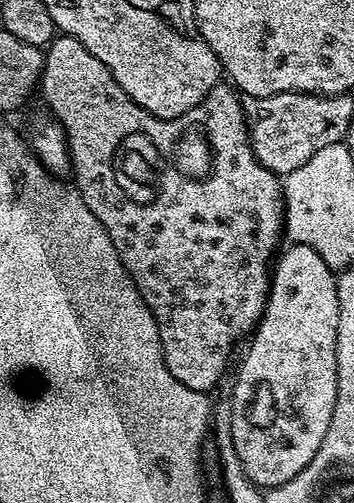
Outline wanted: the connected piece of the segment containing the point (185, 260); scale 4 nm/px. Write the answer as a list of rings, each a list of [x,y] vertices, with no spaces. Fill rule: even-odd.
[[[60,34],[48,43],[44,50],[44,72],[40,75],[39,89],[44,90],[44,100],[52,109],[51,117],[60,123],[64,130],[64,138],[68,141],[68,155],[72,157],[71,177],[76,177],[74,188],[82,196],[86,208],[98,216],[98,220],[106,228],[114,248],[124,265],[124,273],[134,280],[140,293],[140,301],[149,315],[156,322],[156,337],[162,348],[162,356],[166,368],[170,368],[170,376],[178,380],[178,384],[186,384],[186,388],[215,391],[219,380],[229,369],[228,357],[239,338],[247,339],[260,325],[264,308],[268,305],[270,289],[270,263],[277,257],[276,245],[282,240],[285,229],[285,198],[282,182],[257,160],[252,151],[252,143],[248,141],[248,125],[244,119],[244,103],[241,95],[231,85],[221,84],[205,96],[204,101],[193,110],[177,118],[156,118],[146,108],[134,104],[130,96],[114,80],[110,68],[89,52],[77,38],[68,34]]]

